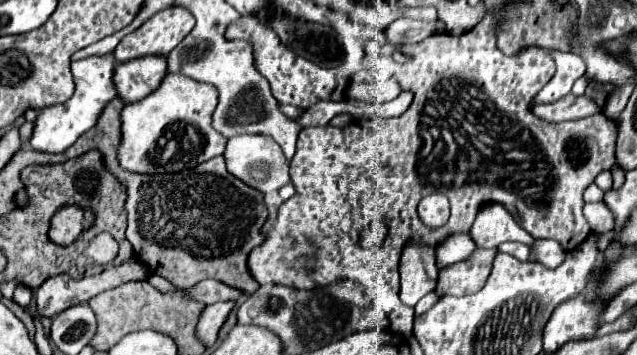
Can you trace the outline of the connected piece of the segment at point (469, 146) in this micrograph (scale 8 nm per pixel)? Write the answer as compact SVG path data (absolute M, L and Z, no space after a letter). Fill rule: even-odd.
M489 17L463 35L435 33L431 41L403 47L403 53L407 61L391 61L391 69L399 85L415 95L411 107L399 117L359 119L339 129L331 125L303 129L291 159L291 183L297 193L279 207L275 225L265 241L249 253L247 265L259 285L273 283L309 291L319 289L319 285L353 279L363 287L365 297L381 305L391 321L391 329L409 337L413 331L413 309L405 309L399 301L399 261L405 245L415 241L435 249L451 235L469 233L481 203L501 203L529 235L555 239L565 251L575 249L591 233L581 213L583 191L601 171L611 169L615 163L617 125L603 113L567 123L537 119L527 107L533 95L553 77L555 63L537 47L527 47L517 57L503 55L495 45ZM431 193L443 193L451 203L451 217L439 229L425 227L417 217L419 199ZM373 221L387 225L387 239L381 247L361 247L361 231Z

